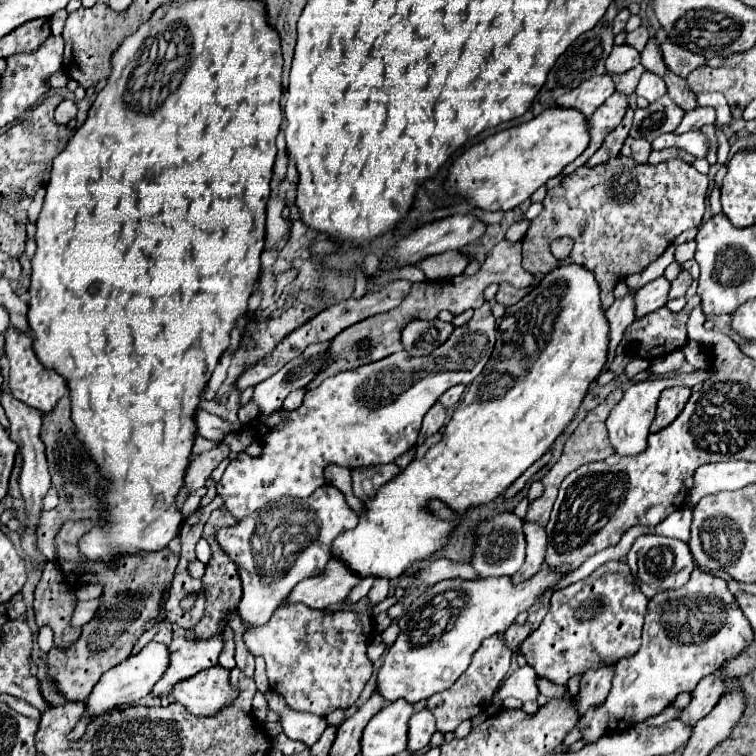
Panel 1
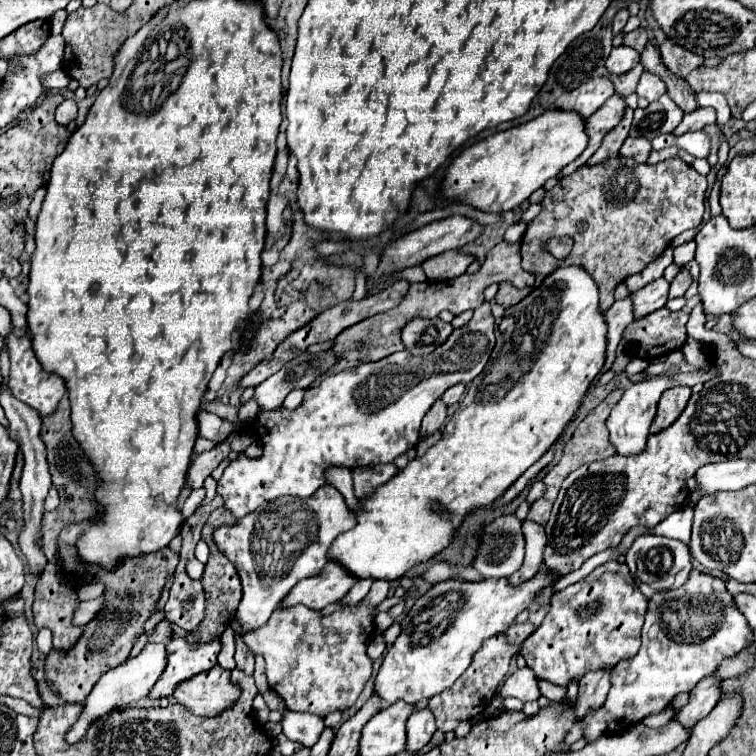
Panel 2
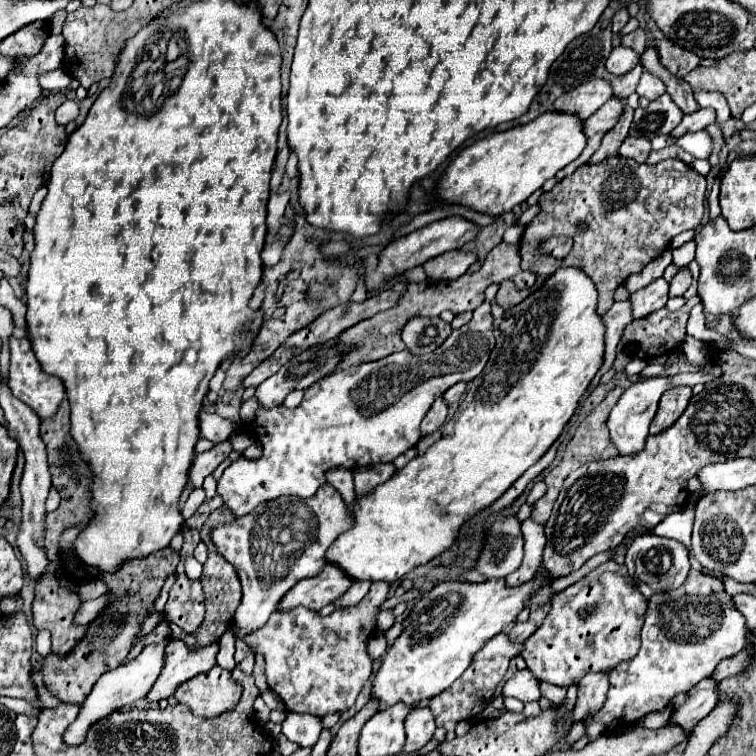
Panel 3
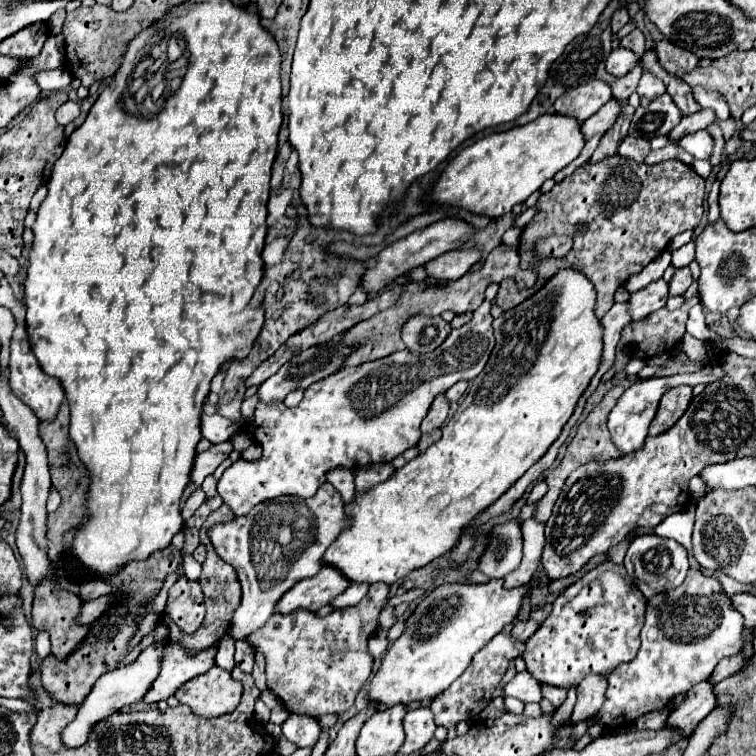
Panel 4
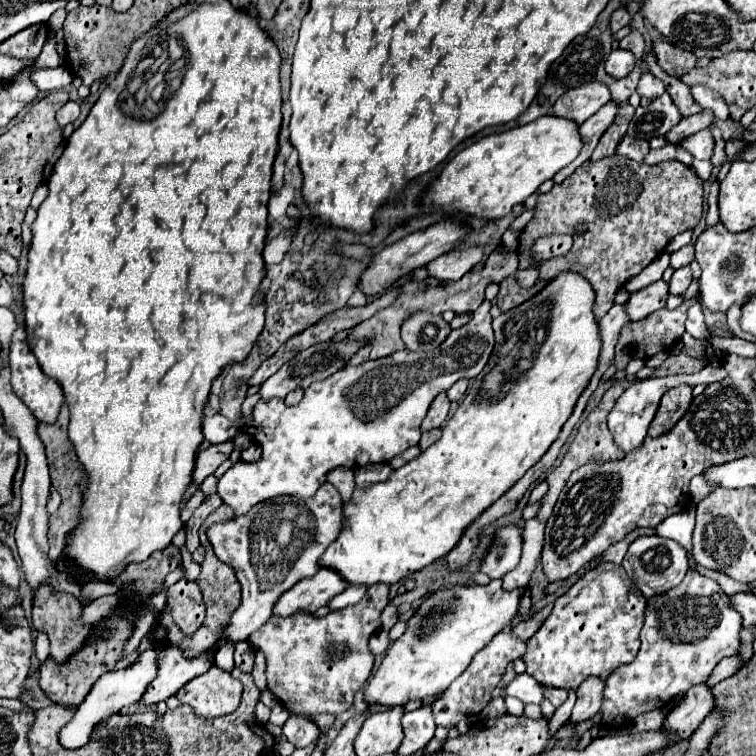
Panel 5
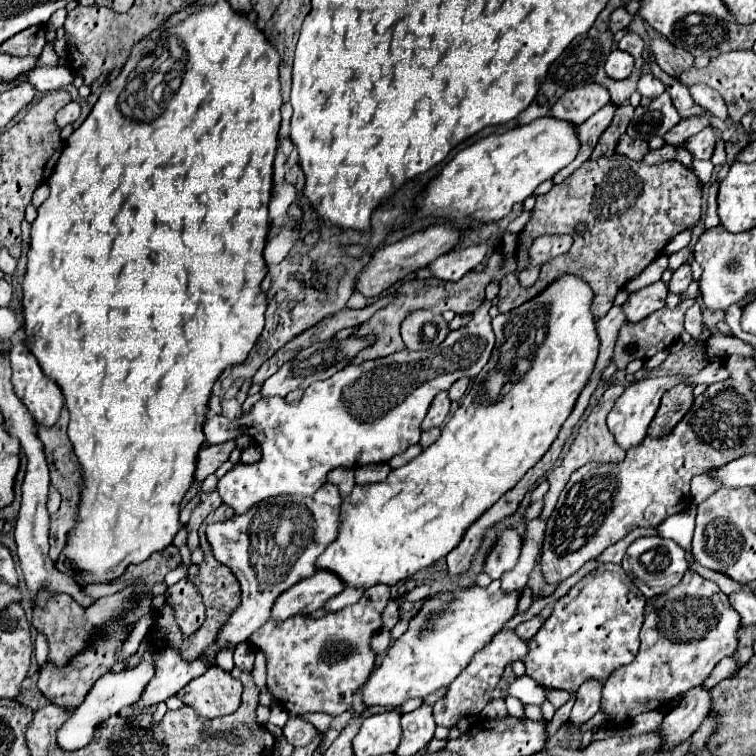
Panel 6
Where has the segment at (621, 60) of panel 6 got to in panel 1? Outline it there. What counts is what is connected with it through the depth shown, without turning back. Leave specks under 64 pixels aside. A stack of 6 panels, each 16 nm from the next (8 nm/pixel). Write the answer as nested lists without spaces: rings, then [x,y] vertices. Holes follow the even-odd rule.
[[[628,44],[614,46],[610,56],[606,58],[606,70],[612,74],[626,72],[626,70],[634,68],[636,64],[640,64],[640,54],[634,48],[628,48]]]

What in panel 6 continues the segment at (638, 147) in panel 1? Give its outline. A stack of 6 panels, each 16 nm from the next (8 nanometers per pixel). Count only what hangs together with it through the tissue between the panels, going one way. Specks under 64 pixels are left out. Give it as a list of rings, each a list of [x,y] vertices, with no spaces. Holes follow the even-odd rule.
[[[624,134],[620,138],[620,144],[616,146],[616,152],[622,154],[622,156],[628,156],[636,162],[640,162],[646,154],[648,154],[648,142],[646,140],[638,140],[638,138],[630,138],[628,134]]]

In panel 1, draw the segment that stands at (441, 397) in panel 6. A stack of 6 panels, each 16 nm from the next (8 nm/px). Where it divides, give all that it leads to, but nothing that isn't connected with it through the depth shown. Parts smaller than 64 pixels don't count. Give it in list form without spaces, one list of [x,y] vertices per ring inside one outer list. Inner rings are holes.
[[[436,402],[436,404],[428,410],[428,414],[424,416],[424,422],[422,422],[422,430],[420,430],[416,448],[418,448],[420,444],[424,444],[424,440],[426,440],[428,436],[436,434],[436,432],[444,426],[444,418],[446,418],[446,410]]]

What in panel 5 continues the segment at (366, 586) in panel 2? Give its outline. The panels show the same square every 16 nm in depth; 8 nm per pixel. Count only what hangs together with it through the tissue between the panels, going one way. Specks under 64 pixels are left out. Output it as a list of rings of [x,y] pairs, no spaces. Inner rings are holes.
[[[346,588],[342,594],[338,594],[336,598],[332,598],[328,602],[328,606],[332,610],[340,610],[344,606],[354,606],[360,602],[360,598],[366,594],[366,588]]]

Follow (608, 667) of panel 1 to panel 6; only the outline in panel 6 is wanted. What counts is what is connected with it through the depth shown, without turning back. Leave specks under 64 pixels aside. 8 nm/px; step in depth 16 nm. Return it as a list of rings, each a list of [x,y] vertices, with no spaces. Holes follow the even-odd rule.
[[[588,678],[578,688],[578,692],[576,692],[576,704],[574,704],[572,714],[570,714],[570,724],[572,726],[580,726],[580,724],[588,722],[600,710],[602,688],[604,688],[604,682],[596,680],[596,678]]]

